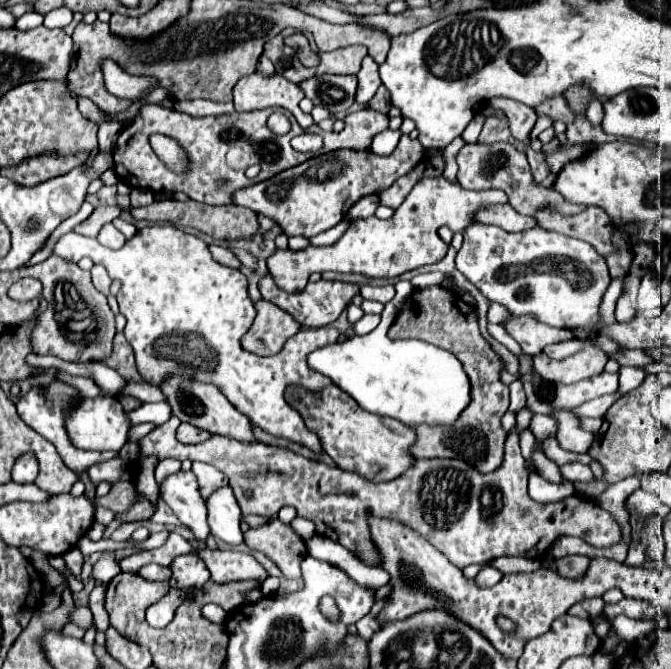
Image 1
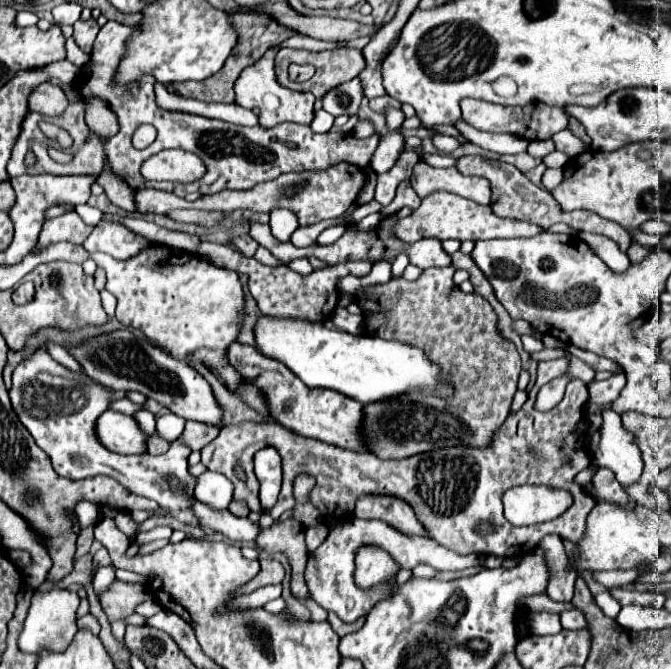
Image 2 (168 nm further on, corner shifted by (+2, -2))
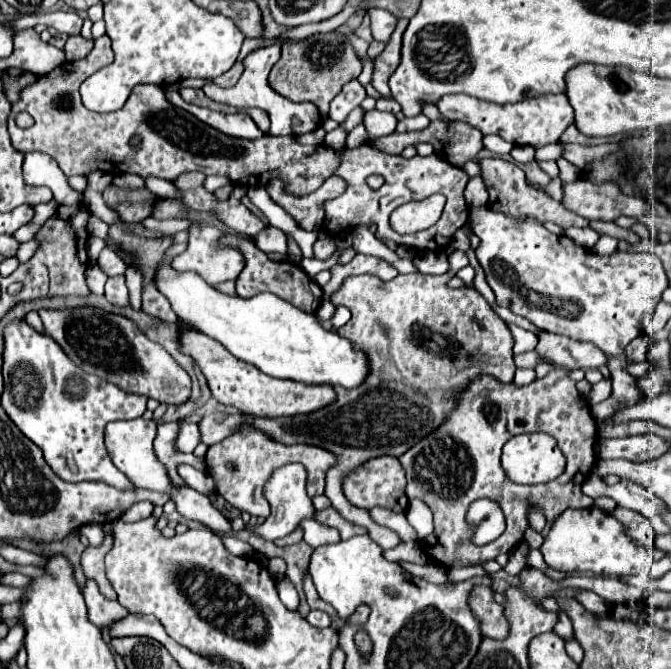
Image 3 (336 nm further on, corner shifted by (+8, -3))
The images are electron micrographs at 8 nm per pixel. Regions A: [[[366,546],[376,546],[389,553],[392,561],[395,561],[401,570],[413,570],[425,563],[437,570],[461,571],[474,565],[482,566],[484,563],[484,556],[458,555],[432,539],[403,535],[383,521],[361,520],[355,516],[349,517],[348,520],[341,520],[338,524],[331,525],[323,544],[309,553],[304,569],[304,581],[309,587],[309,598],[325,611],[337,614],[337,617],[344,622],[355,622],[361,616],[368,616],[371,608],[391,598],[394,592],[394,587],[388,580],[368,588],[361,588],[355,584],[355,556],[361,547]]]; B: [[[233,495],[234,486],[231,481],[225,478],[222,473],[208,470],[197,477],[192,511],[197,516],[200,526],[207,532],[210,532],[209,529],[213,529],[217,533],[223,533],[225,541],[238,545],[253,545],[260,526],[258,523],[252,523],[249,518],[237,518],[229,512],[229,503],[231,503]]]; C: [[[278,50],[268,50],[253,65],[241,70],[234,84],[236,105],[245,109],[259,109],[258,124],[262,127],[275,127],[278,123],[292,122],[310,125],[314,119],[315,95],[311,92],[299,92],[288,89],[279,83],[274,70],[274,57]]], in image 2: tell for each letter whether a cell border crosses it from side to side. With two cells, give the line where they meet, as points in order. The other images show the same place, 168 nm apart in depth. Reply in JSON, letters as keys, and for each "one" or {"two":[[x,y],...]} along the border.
{"A":"one","B":{"two":[[195,500],[206,504],[214,511],[227,510]]},"C":"one"}

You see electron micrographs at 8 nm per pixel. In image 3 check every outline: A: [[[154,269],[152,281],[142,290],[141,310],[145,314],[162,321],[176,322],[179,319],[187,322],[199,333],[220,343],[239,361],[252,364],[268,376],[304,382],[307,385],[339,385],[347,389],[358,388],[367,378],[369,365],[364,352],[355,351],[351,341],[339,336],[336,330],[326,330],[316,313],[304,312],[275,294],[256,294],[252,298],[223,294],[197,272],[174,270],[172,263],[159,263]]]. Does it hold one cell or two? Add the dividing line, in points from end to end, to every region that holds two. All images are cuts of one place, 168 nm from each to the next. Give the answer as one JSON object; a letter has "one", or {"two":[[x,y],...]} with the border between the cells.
{"A":{"two":[[153,280],[155,288],[169,303],[176,319]]}}

